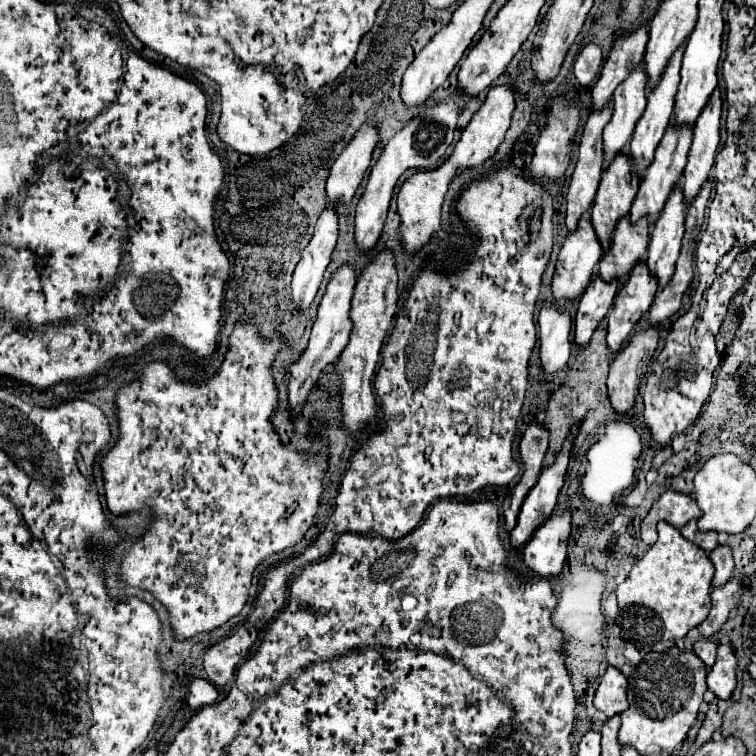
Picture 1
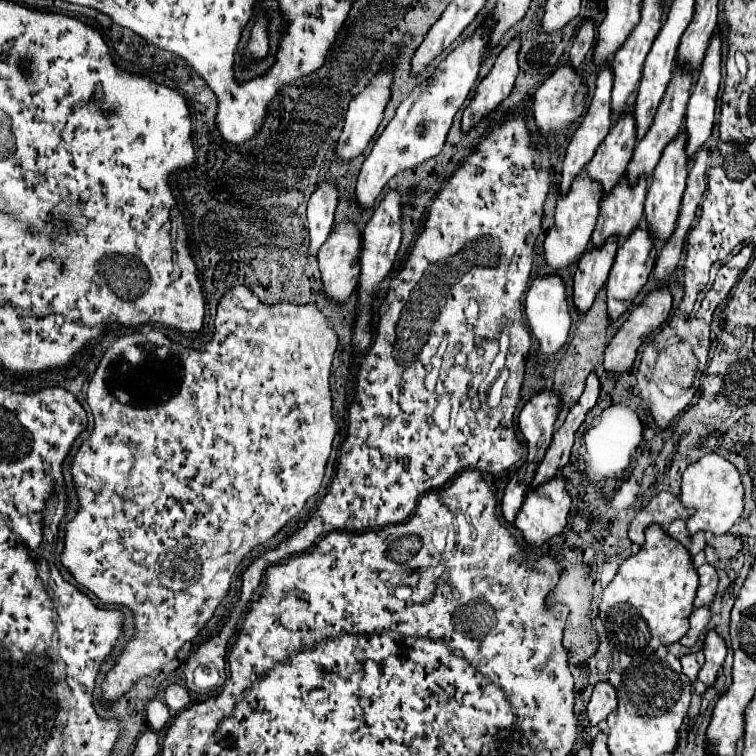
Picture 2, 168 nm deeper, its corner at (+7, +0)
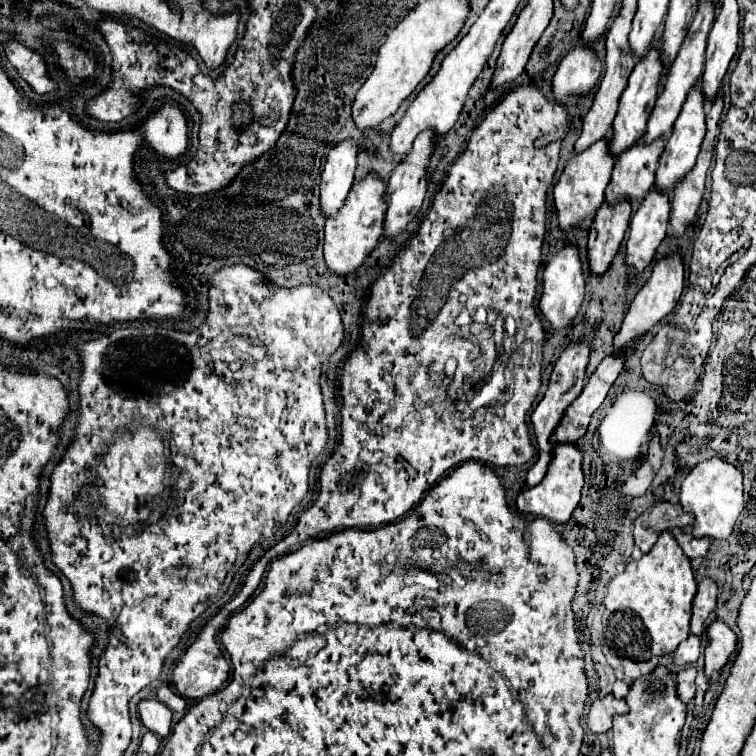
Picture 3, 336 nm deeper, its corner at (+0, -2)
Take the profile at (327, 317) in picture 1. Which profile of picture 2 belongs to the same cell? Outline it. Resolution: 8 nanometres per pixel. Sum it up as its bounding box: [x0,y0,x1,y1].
[316,221,362,303]

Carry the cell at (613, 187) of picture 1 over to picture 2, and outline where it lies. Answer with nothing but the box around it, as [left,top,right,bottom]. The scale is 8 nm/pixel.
[586,107,636,191]

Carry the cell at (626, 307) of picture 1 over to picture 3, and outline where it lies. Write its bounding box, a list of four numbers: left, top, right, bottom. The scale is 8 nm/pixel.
[625,191,669,273]

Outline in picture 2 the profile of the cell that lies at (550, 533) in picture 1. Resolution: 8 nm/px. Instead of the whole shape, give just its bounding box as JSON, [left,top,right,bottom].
[514,477,570,547]

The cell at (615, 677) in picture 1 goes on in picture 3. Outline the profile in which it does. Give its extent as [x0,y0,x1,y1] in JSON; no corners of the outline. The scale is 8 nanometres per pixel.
[587,695,627,733]

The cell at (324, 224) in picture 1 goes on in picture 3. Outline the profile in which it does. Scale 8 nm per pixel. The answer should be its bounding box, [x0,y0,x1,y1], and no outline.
[321,139,359,217]

